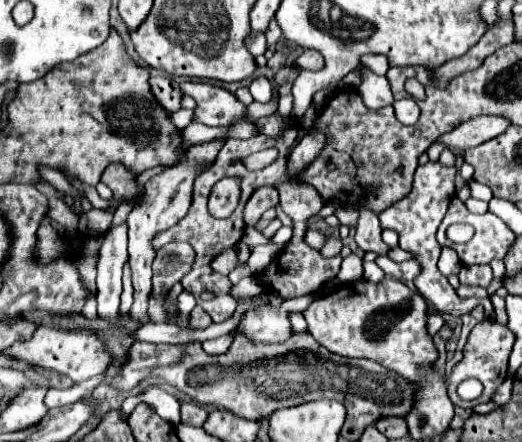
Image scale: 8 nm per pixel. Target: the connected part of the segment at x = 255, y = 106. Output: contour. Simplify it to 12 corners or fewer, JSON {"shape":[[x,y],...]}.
{"shape":[[253,102],[247,106],[247,122],[277,112],[277,102]]}

